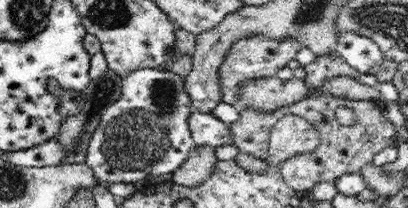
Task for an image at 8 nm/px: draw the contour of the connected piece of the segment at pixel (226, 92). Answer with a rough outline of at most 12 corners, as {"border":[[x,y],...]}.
{"border":[[253,35],[234,42],[219,68],[222,102],[276,77],[302,44]]}

